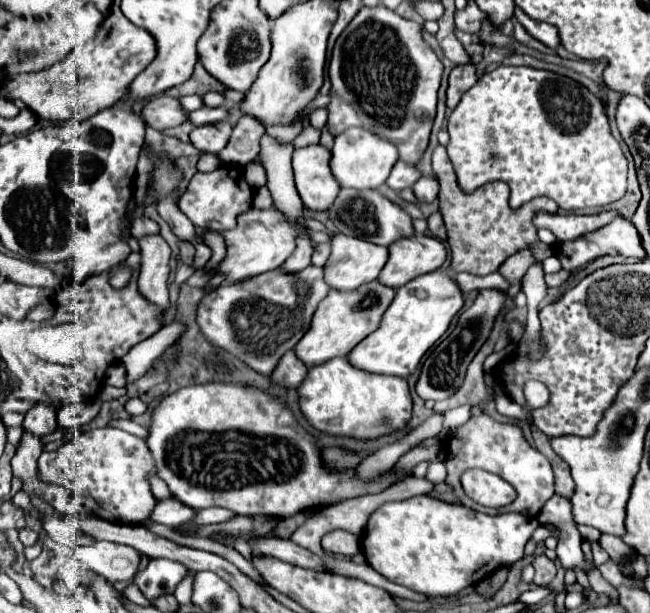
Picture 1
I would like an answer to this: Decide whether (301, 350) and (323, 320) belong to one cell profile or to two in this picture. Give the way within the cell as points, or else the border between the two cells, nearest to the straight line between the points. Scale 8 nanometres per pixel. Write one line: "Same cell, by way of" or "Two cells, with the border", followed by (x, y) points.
Same cell, by way of (314, 337)

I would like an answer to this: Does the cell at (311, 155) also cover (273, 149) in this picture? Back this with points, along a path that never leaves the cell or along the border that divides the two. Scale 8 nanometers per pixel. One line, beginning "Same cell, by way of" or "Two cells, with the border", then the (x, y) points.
Two cells, with the border (295, 148), (292, 160), (293, 175), (298, 194), (300, 195), (300, 198), (302, 199), (303, 205), (305, 206), (306, 210)

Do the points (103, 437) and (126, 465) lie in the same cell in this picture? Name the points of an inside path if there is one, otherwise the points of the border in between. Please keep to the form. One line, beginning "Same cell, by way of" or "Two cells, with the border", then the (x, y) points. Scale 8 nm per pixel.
Same cell, by way of (116, 452)

